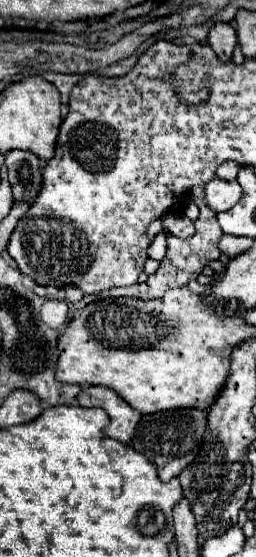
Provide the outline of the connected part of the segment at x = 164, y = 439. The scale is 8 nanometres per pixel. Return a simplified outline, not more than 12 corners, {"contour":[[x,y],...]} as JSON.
{"contour":[[207,408],[147,414],[129,446],[169,482],[195,460]]}

